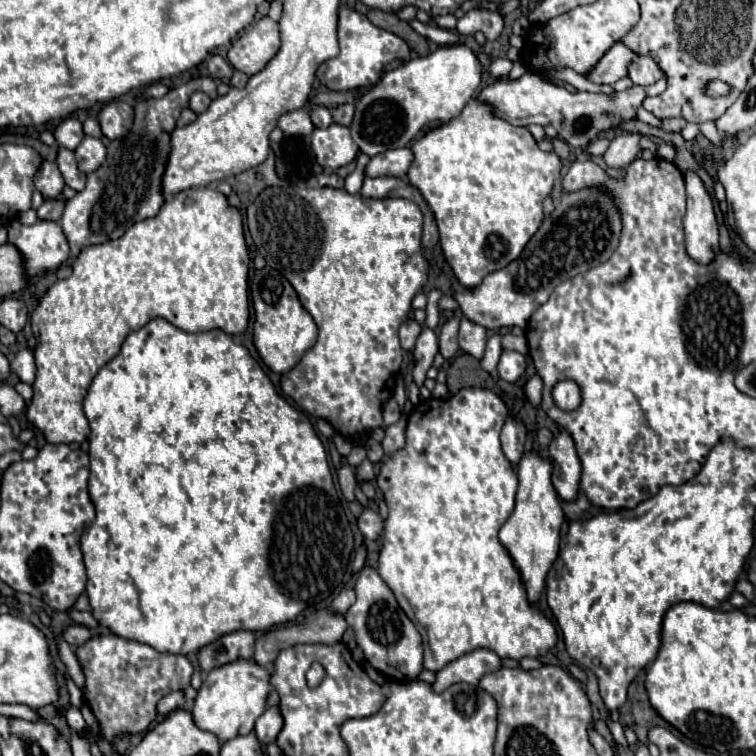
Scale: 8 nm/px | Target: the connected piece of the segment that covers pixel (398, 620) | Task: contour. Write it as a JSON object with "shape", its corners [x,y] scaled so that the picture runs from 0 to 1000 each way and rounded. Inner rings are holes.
{"shape":[[[481,749],[468,772],[471,796],[458,810],[458,823],[468,831],[471,849],[481,860],[484,873],[503,892],[519,899],[548,899],[558,886],[558,841],[526,802],[519,780],[503,765],[497,751]]]}

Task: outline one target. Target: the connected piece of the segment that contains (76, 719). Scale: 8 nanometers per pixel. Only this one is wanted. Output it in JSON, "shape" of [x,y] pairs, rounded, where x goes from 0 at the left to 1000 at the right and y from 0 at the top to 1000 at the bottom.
{"shape":[[[93,934],[93,937],[87,939],[87,955],[90,955],[90,960],[93,960],[98,968],[114,966],[114,955],[111,955],[111,950],[108,950],[108,942],[106,942],[101,934]]]}

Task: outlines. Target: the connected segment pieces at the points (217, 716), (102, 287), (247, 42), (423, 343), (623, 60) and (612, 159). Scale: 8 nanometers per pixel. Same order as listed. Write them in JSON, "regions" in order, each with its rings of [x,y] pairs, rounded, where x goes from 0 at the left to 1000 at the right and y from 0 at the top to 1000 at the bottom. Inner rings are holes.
{"regions":[[[[312,873],[283,884],[267,902],[257,923],[254,950],[265,966],[280,968],[291,981],[312,974],[325,974],[336,966],[339,950],[352,939],[352,921],[357,913],[357,892],[336,873]]],[[[278,249],[235,254],[230,259],[230,265],[220,265],[217,267],[217,272],[212,275],[212,280],[204,288],[180,294],[175,302],[167,304],[167,310],[161,315],[111,328],[103,336],[103,341],[101,341],[101,347],[95,352],[95,365],[87,368],[87,370],[74,370],[61,384],[61,389],[53,392],[48,407],[42,410],[42,418],[40,418],[42,439],[50,447],[50,455],[45,460],[45,476],[48,476],[48,503],[42,508],[45,524],[42,524],[42,529],[40,529],[37,540],[34,540],[37,558],[42,558],[58,574],[61,585],[66,585],[66,587],[93,587],[93,585],[108,587],[116,579],[116,574],[119,574],[119,563],[116,563],[116,556],[111,550],[111,542],[108,542],[108,532],[111,532],[111,524],[116,519],[119,505],[124,503],[130,489],[135,484],[140,484],[140,479],[146,479],[156,468],[156,463],[161,460],[161,452],[167,450],[167,444],[172,439],[185,437],[188,431],[193,431],[193,426],[198,426],[198,421],[217,421],[225,429],[230,429],[230,431],[235,431],[238,437],[246,437],[246,439],[272,439],[272,437],[283,437],[283,434],[288,434],[288,437],[294,437],[294,439],[299,439],[304,444],[323,439],[325,431],[328,431],[328,423],[331,423],[331,407],[328,407],[328,341],[331,339],[328,339],[325,317],[323,317],[317,280],[312,275],[302,272],[302,265],[299,265],[296,257],[291,257],[288,251],[278,251]]],[[[349,21],[307,58],[307,63],[302,66],[302,82],[312,93],[333,101],[344,95],[357,82],[357,77],[362,77],[368,61],[368,32]]],[[[558,434],[558,442],[553,444],[553,452],[548,458],[548,505],[553,511],[561,508],[563,500],[563,489],[571,484],[571,476],[579,466],[579,447],[569,434]]],[[[815,56],[794,79],[791,85],[775,98],[775,103],[786,111],[804,111],[810,114],[815,106],[831,98],[831,85],[836,79],[836,66],[825,58]]],[[[820,177],[807,188],[804,198],[799,201],[799,214],[807,222],[825,222],[836,212],[841,212],[847,198],[847,177]]]]}

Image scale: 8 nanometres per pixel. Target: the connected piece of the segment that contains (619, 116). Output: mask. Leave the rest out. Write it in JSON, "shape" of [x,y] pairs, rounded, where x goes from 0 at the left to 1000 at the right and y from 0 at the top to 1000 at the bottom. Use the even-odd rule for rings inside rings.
{"shape":[[[696,95],[688,106],[659,106],[643,114],[632,124],[632,130],[651,138],[656,143],[656,151],[680,167],[730,164],[746,188],[759,196],[772,196],[778,193],[778,188],[791,183],[791,177],[807,175],[823,161],[841,159],[841,143],[825,143],[825,132],[831,132],[831,140],[844,138],[849,130],[854,130],[854,116],[836,114],[831,116],[831,122],[812,122],[810,127],[796,122],[751,122],[746,114],[735,114],[709,95]]]}

